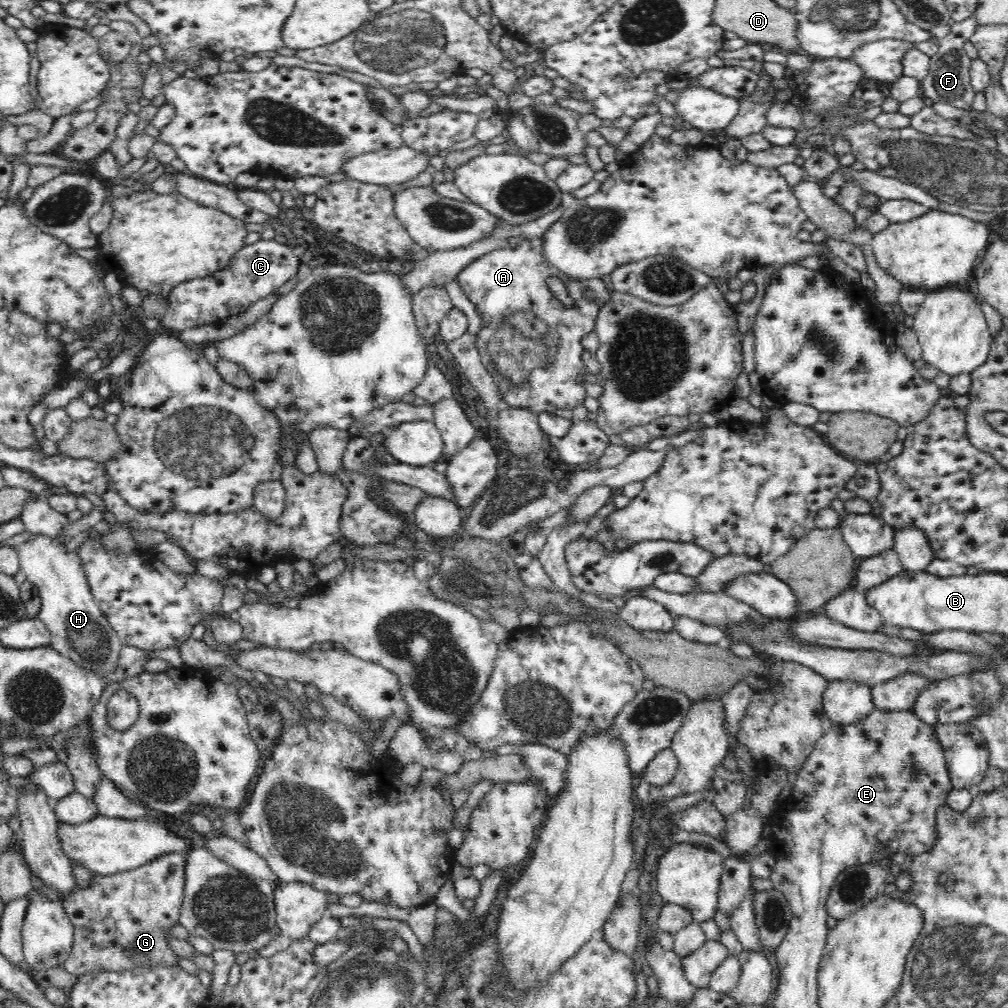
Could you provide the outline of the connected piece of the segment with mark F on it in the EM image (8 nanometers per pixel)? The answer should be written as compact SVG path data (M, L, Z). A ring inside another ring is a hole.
M974 16L966 18L964 22L955 22L951 31L944 38L939 39L939 49L930 58L928 74L922 85L923 96L929 103L947 102L953 106L964 109L971 109L976 91L971 85L970 64L972 59L964 51L964 44L976 32L977 22Z

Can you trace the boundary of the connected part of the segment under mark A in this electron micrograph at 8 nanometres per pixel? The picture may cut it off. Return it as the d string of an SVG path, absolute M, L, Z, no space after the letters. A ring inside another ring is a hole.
M520 238L520 245L515 249L510 246L503 247L474 259L458 273L456 280L482 317L482 330L476 334L476 345L483 350L485 361L494 372L494 381L504 395L505 406L532 409L535 413L554 413L557 408L572 410L587 397L584 387L586 381L582 380L583 373L587 370L582 362L584 347L580 342L586 334L595 330L600 308L610 299L611 289L606 279L567 278L564 280L565 287L575 304L566 309L548 286L548 278L562 276L562 273L544 258L542 244L542 238ZM584 290L594 292L596 300L586 298Z

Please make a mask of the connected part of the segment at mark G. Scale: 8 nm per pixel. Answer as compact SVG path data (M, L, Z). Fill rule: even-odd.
M168 853L126 872L98 874L88 886L78 889L62 900L75 935L68 960L62 965L66 972L77 977L100 970L134 970L136 966L176 966L179 956L170 947L170 929L179 924L184 900L186 856L184 853Z

